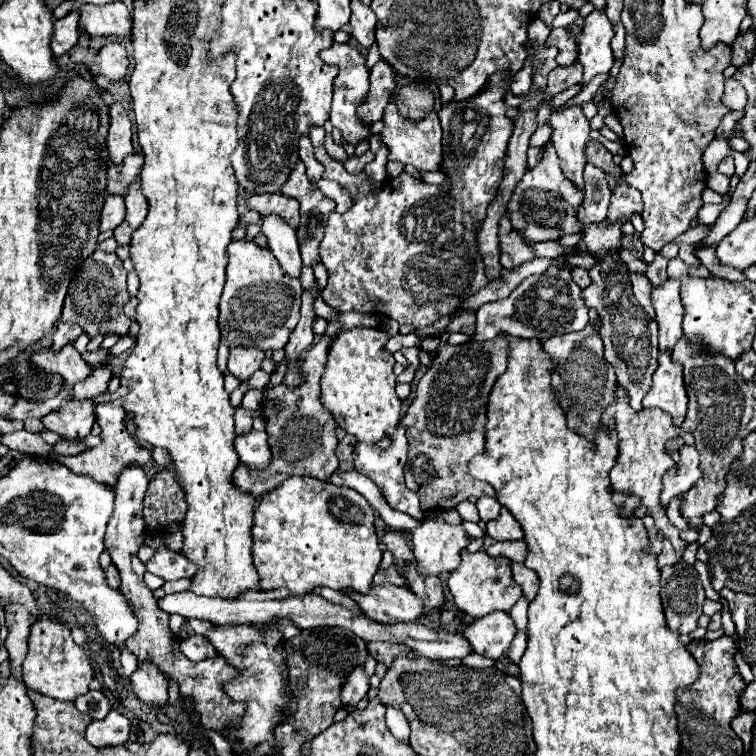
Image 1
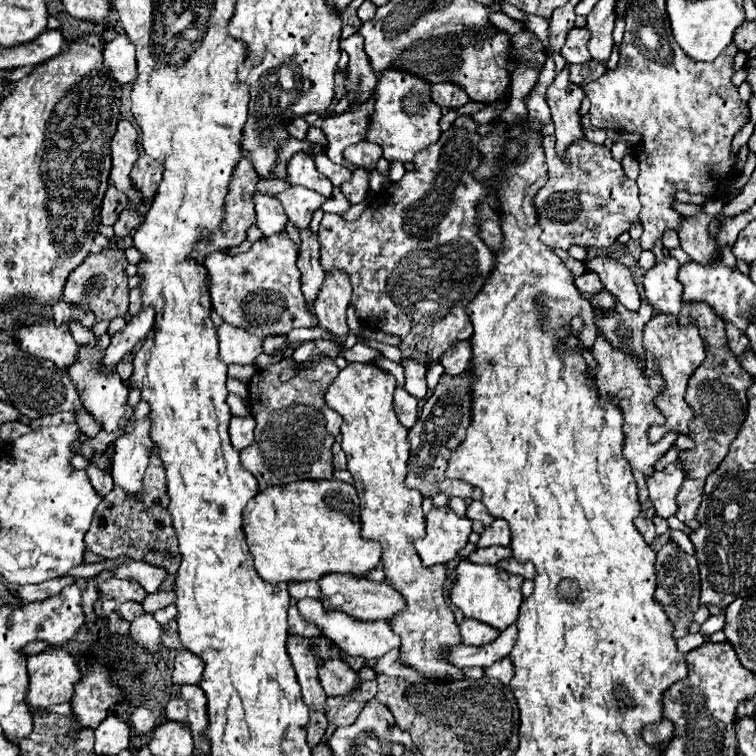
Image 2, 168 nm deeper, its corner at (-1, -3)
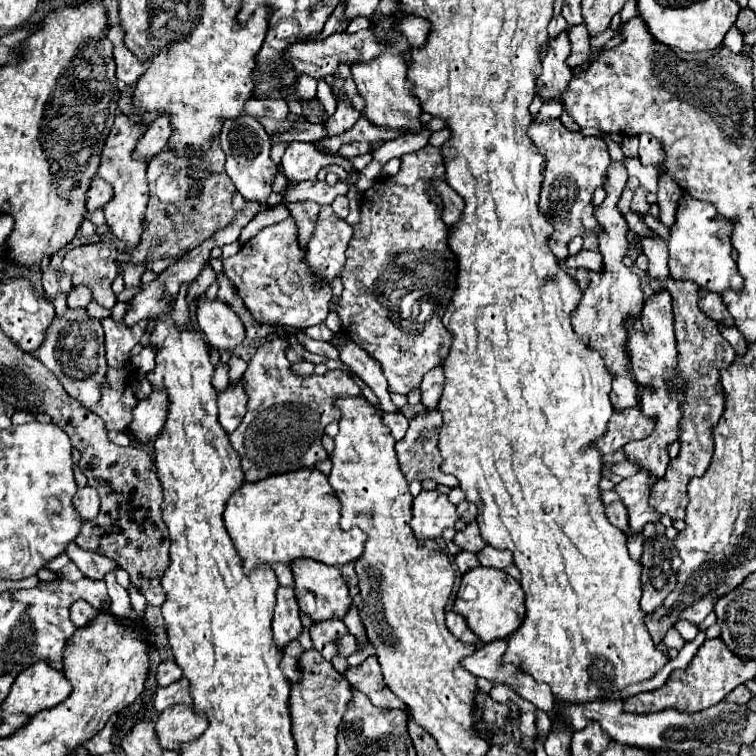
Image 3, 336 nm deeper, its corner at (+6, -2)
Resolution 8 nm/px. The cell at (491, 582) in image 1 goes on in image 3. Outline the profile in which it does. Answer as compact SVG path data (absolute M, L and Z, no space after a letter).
M479 566L467 570L461 578L453 612L461 614L469 628L481 638L481 642L491 642L495 638L507 638L525 618L525 600L519 582L505 570Z

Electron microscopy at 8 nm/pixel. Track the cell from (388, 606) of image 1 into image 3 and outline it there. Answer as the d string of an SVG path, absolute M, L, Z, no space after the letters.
M313 560L293 562L295 574L295 596L301 602L307 592L313 592L317 598L317 612L311 614L313 620L329 620L343 616L353 606L347 582L341 578L341 570L335 566L325 566Z

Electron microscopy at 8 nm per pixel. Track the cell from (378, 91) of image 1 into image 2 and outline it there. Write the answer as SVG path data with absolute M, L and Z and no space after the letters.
M372 99L368 103L364 103L364 107L352 107L350 111L346 111L342 115L324 119L324 125L320 129L322 129L324 137L328 139L330 161L334 161L350 171L356 169L352 163L340 159L340 157L348 145L354 145L364 139L370 115L372 115Z

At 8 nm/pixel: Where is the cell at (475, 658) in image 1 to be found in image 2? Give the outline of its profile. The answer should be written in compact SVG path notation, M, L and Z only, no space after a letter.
M504 657L500 663L492 665L490 669L486 667L486 669L484 669L484 673L486 673L486 677L494 677L494 679L498 679L502 685L508 685L508 679L512 677L510 667L512 667L510 659L508 659L508 657Z

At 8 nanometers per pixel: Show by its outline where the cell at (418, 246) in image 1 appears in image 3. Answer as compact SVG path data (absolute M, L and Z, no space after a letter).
M425 146L417 152L411 152L411 154L405 154L401 158L401 170L395 174L395 176L389 176L385 178L379 178L367 192L363 192L361 196L361 220L359 224L353 226L353 238L349 242L349 248L347 248L347 268L341 272L341 280L343 280L343 294L337 302L337 314L343 322L343 332L347 332L355 344L359 344L363 350L369 352L369 356L373 356L375 360L379 360L383 364L383 374L389 382L389 390L391 392L399 392L399 394L409 394L411 390L415 390L419 384L421 384L421 378L425 376L425 372L429 372L431 368L439 366L443 360L445 360L445 354L449 352L449 342L453 342L453 334L449 334L449 330L445 330L441 318L445 314L445 308L449 306L451 302L451 296L457 288L457 258L455 254L449 250L449 244L447 244L447 238L449 238L449 228L441 222L441 198L437 198L437 192L433 192L433 188L429 186L429 182L433 178L441 178L445 180L445 164L443 164L443 154L441 154L441 148L435 148L435 146Z

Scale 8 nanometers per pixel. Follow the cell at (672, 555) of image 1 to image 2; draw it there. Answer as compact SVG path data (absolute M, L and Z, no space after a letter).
M692 301L686 307L690 309L692 313L690 319L698 325L700 337L704 341L706 361L692 375L688 383L688 391L686 391L686 403L694 411L694 419L690 421L690 433L688 433L694 439L694 449L682 451L678 455L678 463L682 461L682 469L686 469L686 477L678 493L678 511L676 511L676 517L682 521L696 517L696 507L700 505L706 477L712 471L716 471L716 467L728 453L732 439L736 439L736 431L740 429L740 423L744 421L744 411L748 407L746 387L752 381L752 377L742 369L738 357L732 355L728 347L728 339L724 335L724 321L716 317L712 307L704 301L702 303Z

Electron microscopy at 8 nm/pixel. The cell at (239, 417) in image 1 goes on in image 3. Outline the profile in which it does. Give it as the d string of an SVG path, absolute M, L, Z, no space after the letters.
M225 364L215 368L215 374L213 374L213 386L215 386L217 392L227 390L227 386L229 386L229 376L227 376L227 372L229 372L229 368L227 368Z

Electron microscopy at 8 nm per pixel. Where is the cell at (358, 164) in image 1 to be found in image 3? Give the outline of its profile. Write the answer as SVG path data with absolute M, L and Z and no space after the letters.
M351 142L351 144L343 144L339 150L339 156L343 158L355 158L361 154L371 152L371 144L369 142Z

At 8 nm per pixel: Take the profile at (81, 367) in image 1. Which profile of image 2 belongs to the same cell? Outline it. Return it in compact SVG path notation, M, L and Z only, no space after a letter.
M44 317L30 325L24 323L18 329L18 343L30 355L52 359L60 369L66 369L76 361L78 343L64 323L56 325Z

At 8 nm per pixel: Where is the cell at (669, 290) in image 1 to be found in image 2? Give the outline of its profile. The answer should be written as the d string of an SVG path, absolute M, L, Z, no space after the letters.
M666 257L642 277L646 299L656 311L678 315L682 307L682 283L676 277L678 267L680 263L674 257Z

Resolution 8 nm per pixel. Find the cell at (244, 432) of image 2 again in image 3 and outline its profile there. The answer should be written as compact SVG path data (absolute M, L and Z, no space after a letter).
M243 382L237 386L229 386L225 392L219 392L219 424L227 434L233 434L245 416L247 396L243 390Z

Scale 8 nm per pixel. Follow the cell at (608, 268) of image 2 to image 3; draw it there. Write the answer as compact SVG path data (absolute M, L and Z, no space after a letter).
M581 250L579 254L567 258L567 266L585 268L585 270L591 270L591 272L601 272L601 254L591 252L591 250Z

